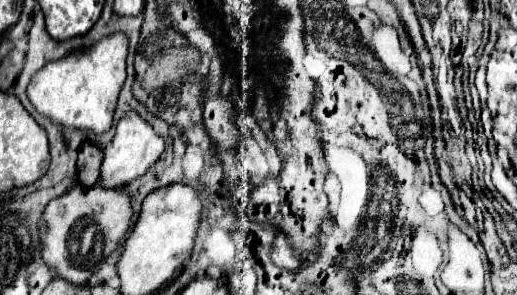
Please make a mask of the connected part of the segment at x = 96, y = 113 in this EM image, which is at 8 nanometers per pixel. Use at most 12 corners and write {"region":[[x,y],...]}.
{"region":[[128,39],[44,65],[34,109],[60,127],[110,129]]}

